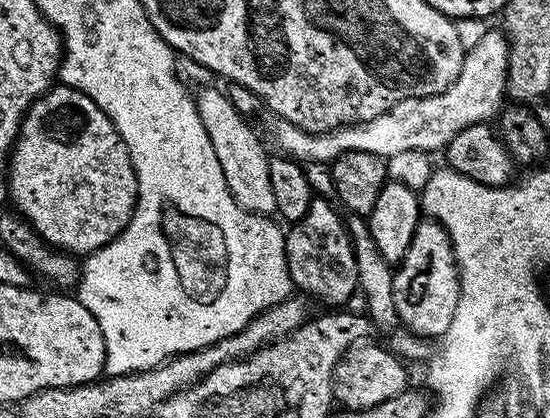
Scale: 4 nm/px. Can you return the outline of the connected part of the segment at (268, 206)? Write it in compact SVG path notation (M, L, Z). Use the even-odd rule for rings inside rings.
M204 87L194 95L196 108L206 125L210 145L214 145L214 154L218 156L218 165L222 165L222 177L242 209L253 211L255 215L271 216L275 212L274 189L270 189L269 152L264 152L260 139L246 123L245 116L234 107L223 90L216 87Z

